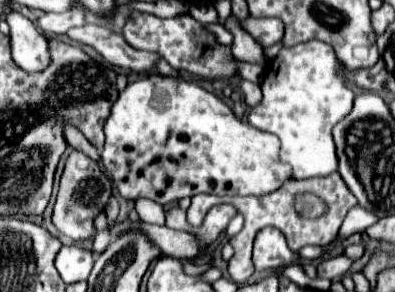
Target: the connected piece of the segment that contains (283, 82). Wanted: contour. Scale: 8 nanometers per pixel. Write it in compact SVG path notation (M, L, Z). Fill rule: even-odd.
M307 40L293 48L281 48L261 84L263 100L249 110L249 124L275 134L281 140L281 160L293 168L293 178L327 176L337 170L337 154L331 130L353 108L353 90L339 76L341 62L333 48L321 40Z

